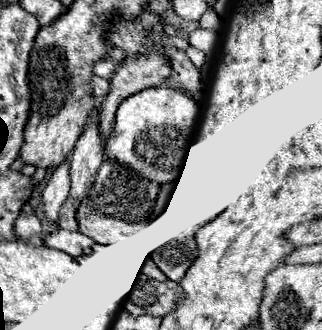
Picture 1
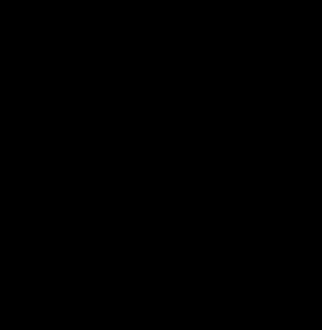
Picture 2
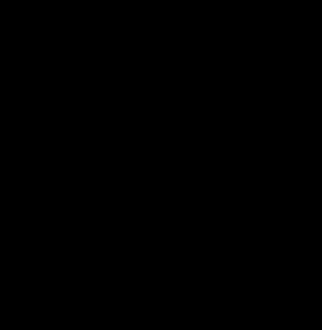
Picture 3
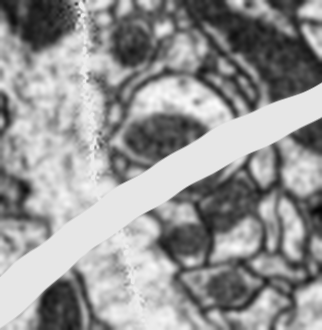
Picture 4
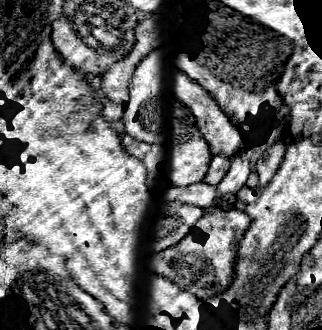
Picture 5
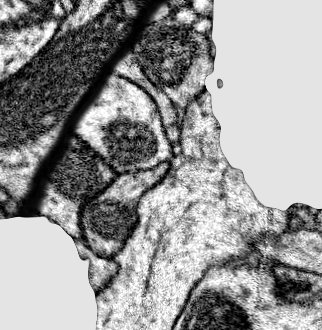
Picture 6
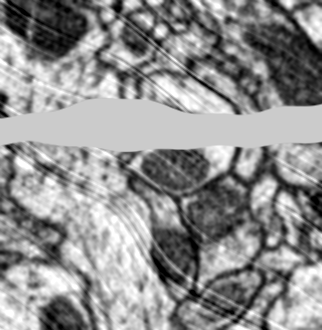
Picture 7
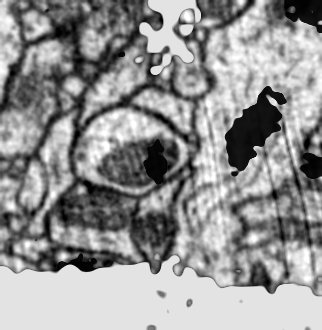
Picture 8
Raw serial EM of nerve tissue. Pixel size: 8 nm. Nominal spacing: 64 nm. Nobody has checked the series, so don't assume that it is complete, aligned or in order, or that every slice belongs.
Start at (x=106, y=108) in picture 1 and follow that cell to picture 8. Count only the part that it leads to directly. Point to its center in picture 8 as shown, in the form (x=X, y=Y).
(x=130, y=71)

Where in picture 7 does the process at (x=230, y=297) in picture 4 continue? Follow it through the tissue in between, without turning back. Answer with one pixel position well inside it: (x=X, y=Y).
(x=221, y=304)

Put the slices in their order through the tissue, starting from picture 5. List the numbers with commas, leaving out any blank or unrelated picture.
5, 6, 4, 7, 1, 8

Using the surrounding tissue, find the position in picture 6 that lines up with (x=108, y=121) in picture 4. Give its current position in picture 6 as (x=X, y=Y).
(x=174, y=135)

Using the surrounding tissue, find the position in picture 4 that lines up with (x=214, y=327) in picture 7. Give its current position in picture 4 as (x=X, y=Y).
(x=220, y=306)

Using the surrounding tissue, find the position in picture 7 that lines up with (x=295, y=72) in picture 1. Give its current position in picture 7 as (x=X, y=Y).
(x=18, y=95)

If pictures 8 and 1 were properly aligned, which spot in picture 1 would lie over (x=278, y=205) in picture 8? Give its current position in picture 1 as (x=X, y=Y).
(x=318, y=221)

